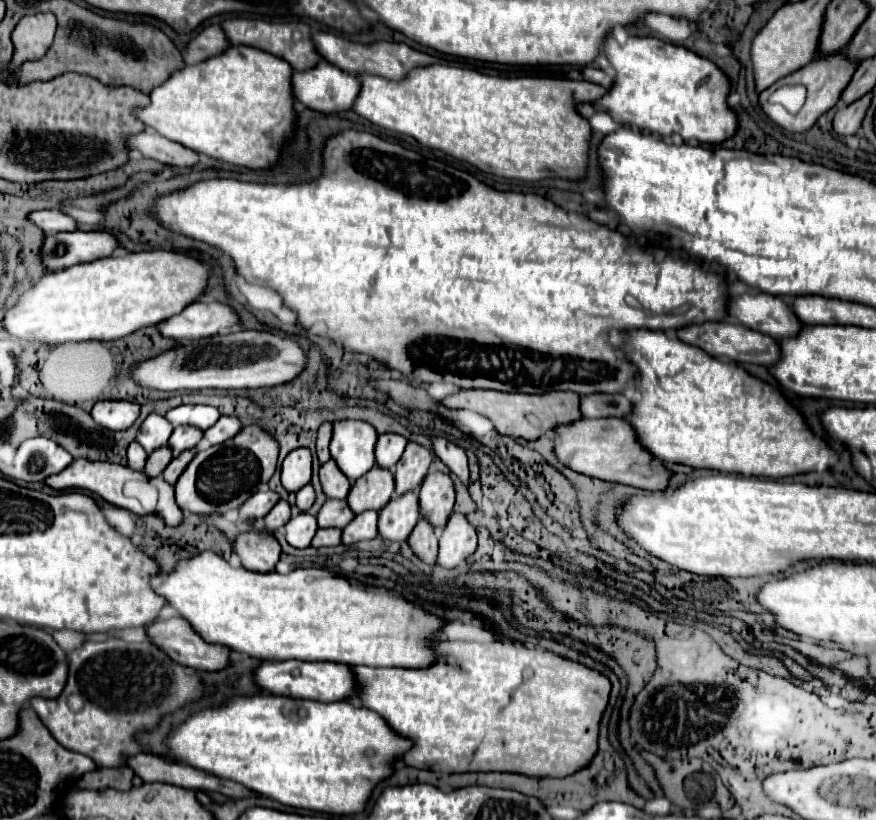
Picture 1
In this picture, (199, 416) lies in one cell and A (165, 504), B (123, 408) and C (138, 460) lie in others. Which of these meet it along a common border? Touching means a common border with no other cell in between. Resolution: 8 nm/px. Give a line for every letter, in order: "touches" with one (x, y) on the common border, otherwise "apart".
A: apart
B: apart
C: apart

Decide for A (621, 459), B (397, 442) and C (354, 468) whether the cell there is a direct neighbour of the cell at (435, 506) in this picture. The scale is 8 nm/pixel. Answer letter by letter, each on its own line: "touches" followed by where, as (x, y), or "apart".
A: apart
B: apart
C: apart

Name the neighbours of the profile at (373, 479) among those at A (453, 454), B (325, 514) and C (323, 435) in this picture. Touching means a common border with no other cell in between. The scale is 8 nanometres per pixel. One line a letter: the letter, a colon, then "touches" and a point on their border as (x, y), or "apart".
A: apart
B: touches (350, 507)
C: apart

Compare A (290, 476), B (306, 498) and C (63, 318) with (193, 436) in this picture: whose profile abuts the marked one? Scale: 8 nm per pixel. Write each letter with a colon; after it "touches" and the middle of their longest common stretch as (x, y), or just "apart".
A: apart
B: apart
C: apart

